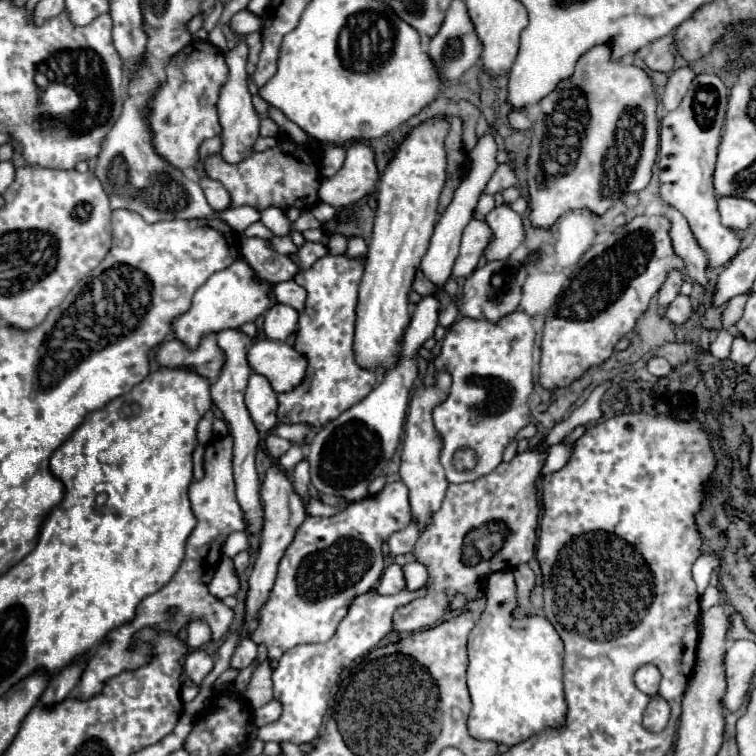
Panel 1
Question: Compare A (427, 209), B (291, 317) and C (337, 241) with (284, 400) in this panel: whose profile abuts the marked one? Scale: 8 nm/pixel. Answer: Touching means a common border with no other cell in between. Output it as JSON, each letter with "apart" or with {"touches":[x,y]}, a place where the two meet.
{"A":{"touches":[355,323]},"B":{"touches":[297,323]},"C":{"touches":[336,253]}}

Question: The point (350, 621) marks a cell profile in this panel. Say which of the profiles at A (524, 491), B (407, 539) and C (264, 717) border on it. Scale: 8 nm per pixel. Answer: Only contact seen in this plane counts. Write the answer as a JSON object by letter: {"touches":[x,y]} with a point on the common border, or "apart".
{"A":{"touches":[408,603]},"B":"apart","C":{"touches":[279,714]}}

